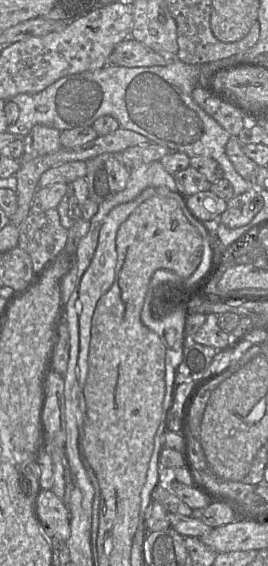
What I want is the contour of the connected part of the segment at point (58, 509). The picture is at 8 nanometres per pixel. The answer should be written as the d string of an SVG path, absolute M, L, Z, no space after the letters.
M41 488L38 494L38 512L60 544L65 545L71 535L69 508L52 490Z

